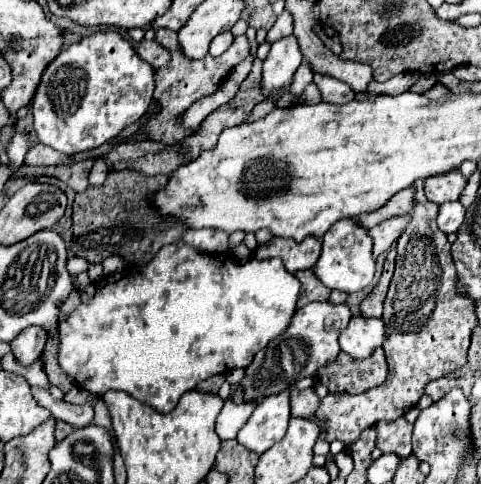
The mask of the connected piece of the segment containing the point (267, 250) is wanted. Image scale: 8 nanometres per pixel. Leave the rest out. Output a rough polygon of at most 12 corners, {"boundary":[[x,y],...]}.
{"boundary":[[271,238],[255,258],[279,256],[289,272],[317,264],[321,240]]}

